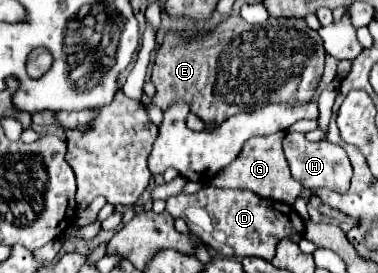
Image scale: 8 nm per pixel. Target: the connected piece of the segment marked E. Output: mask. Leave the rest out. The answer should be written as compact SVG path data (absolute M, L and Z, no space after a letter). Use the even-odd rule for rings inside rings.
M230 16L226 18L216 30L212 30L208 36L202 36L202 38L196 38L196 40L184 40L182 36L172 36L168 34L162 42L162 48L158 50L156 58L154 58L154 66L152 66L152 82L156 86L156 96L152 98L152 104L156 104L162 112L170 108L172 102L180 102L184 100L192 114L196 114L202 122L224 122L228 120L232 114L238 114L238 112L250 112L250 110L256 110L260 108L262 104L266 102L288 102L288 104L304 104L304 102L310 102L314 92L316 92L316 86L322 78L322 70L324 70L324 58L326 58L326 52L324 52L324 46L322 46L322 38L318 36L316 30L310 30L306 26L306 22L302 18L268 18L262 26L252 26L248 24L246 20L242 20L240 16Z

